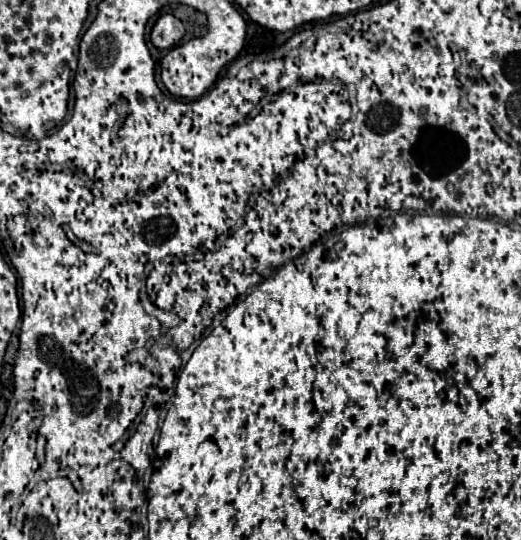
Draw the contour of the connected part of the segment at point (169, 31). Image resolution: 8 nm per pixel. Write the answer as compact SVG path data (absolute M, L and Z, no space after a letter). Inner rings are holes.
M163 15L159 17L159 21L155 23L153 31L151 31L151 43L157 47L157 49L171 49L173 45L177 45L181 39L183 39L183 23L173 17L173 15Z

